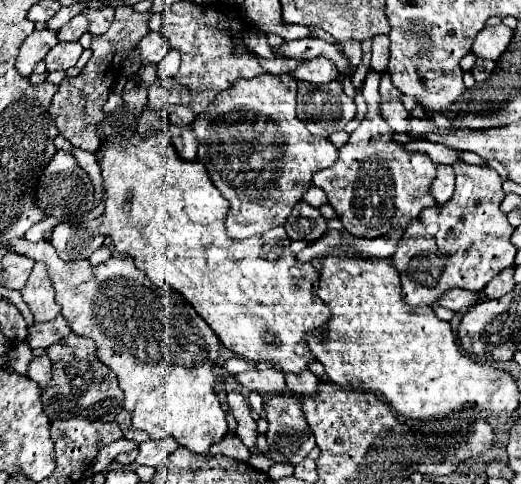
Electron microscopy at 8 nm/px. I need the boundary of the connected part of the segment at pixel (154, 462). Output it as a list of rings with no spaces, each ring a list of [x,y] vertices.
[[[167,437],[161,441],[145,441],[139,445],[139,455],[135,459],[137,465],[149,465],[149,467],[157,467],[165,461],[165,457],[169,453],[173,453],[179,447],[179,443],[175,443],[175,439]]]

